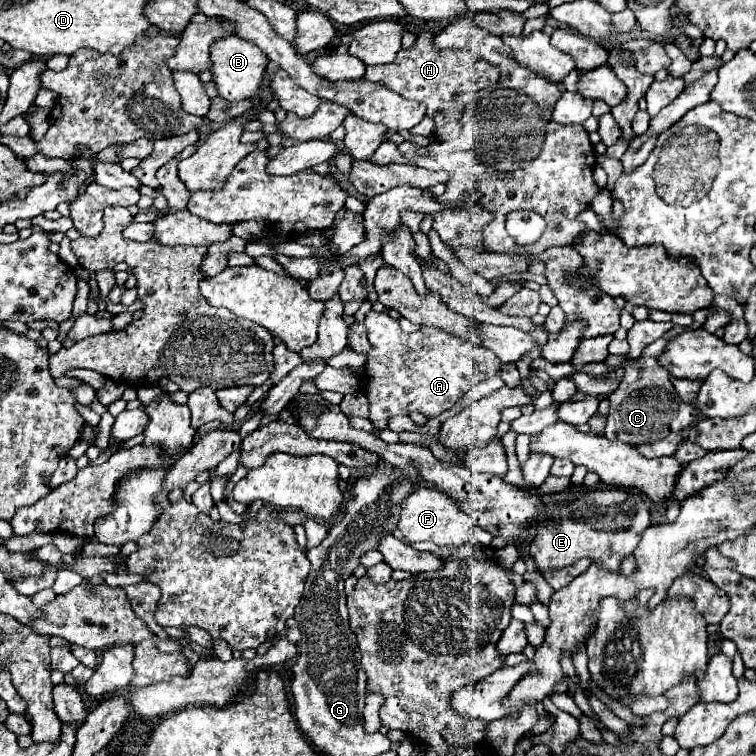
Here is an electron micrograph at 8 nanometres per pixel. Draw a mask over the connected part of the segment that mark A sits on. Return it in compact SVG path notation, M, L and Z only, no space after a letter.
M368 311L364 327L372 349L368 351L366 375L360 379L360 385L366 389L370 407L368 419L376 429L386 429L390 417L410 415L412 411L436 417L450 409L474 385L498 375L500 359L490 349L462 343L460 339L434 327L404 333L398 321L384 311Z

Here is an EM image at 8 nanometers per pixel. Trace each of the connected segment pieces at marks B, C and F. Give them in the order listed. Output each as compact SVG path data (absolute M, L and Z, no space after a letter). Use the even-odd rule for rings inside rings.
M228 35L224 39L214 41L210 47L210 59L212 59L212 67L210 67L212 81L216 83L218 95L228 101L252 97L260 87L260 81L262 81L262 75L264 75L266 63L268 63L268 59L260 47L256 47L254 43L250 43L246 39L240 39L238 35Z
M673 326L673 328L650 343L642 355L636 361L626 359L622 363L624 367L624 379L618 385L616 391L610 393L610 413L606 423L606 439L610 441L622 441L630 445L642 445L642 443L654 443L664 437L668 437L672 431L682 431L690 427L696 421L696 409L690 403L684 403L678 399L678 393L674 391L674 385L670 381L670 373L658 365L658 355L662 353L666 341L691 330L689 327Z
M436 487L416 489L402 501L398 529L402 531L406 541L432 541L438 547L466 545L470 539L472 527L474 527L474 521L466 513L462 513L460 507L446 493L438 491Z

